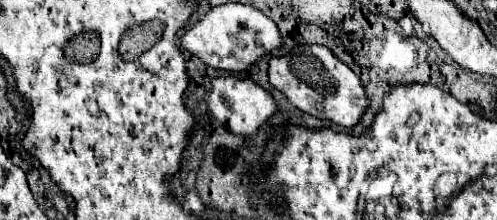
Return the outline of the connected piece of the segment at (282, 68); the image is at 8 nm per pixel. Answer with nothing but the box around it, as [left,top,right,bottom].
[268,44,366,128]

